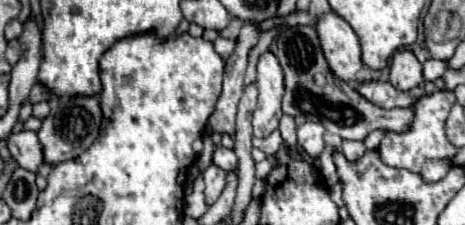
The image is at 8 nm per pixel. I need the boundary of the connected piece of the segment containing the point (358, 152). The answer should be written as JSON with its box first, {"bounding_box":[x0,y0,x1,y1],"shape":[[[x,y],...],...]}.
{"bounding_box":[340,141,366,161],"shape":[[[342,141],[340,149],[346,153],[346,157],[350,157],[350,161],[356,161],[358,157],[362,157],[362,153],[366,153],[364,141]]]}

